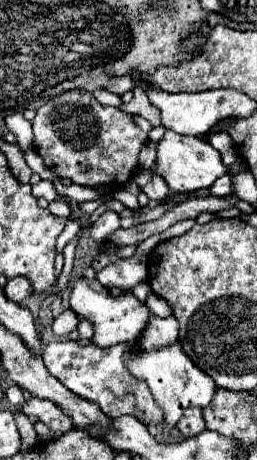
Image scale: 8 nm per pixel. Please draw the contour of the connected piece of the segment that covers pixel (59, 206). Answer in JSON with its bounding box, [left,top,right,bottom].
[49,199,71,217]

